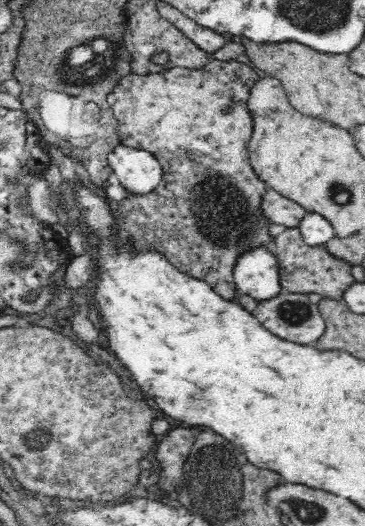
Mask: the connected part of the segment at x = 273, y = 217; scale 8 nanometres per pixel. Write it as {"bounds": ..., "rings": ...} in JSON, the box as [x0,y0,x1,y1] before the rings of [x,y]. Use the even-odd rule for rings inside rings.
{"bounds":[262,188,307,228],"rings":[[[269,188],[263,196],[262,205],[263,213],[269,222],[287,228],[299,228],[307,213],[300,204]]]}

